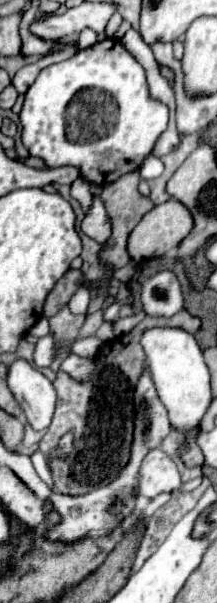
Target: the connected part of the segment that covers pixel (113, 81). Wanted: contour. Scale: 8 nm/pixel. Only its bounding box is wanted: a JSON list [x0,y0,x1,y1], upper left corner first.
[20,39,168,187]

